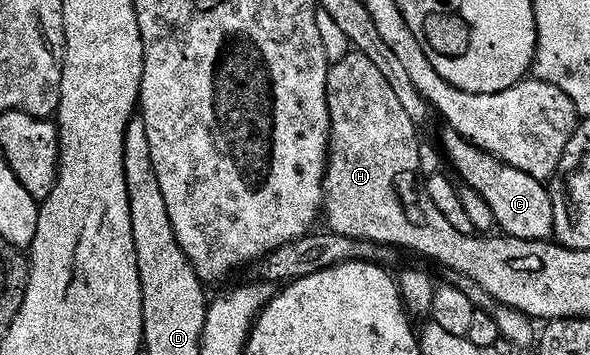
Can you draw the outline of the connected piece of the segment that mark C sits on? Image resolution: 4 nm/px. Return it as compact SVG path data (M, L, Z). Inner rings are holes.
M447 130L444 133L443 152L447 155L448 162L455 167L454 175L460 181L463 179L462 183L466 187L477 190L485 202L489 202L489 210L493 210L493 218L502 235L546 241L554 237L553 202L544 181L529 178L529 174L521 174L521 170L513 170L513 166L501 163L493 158L493 154L473 146L455 132Z

